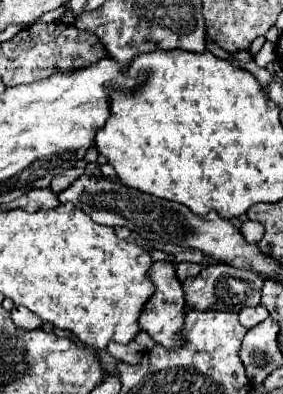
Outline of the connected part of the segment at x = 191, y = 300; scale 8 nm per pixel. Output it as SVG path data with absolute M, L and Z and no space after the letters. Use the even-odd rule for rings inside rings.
M210 265L204 267L200 275L196 277L188 277L184 281L184 293L186 293L186 303L192 309L232 309L232 311L240 311L242 307L248 305L258 305L260 303L260 289L264 285L264 279L248 269L236 269L230 265Z

